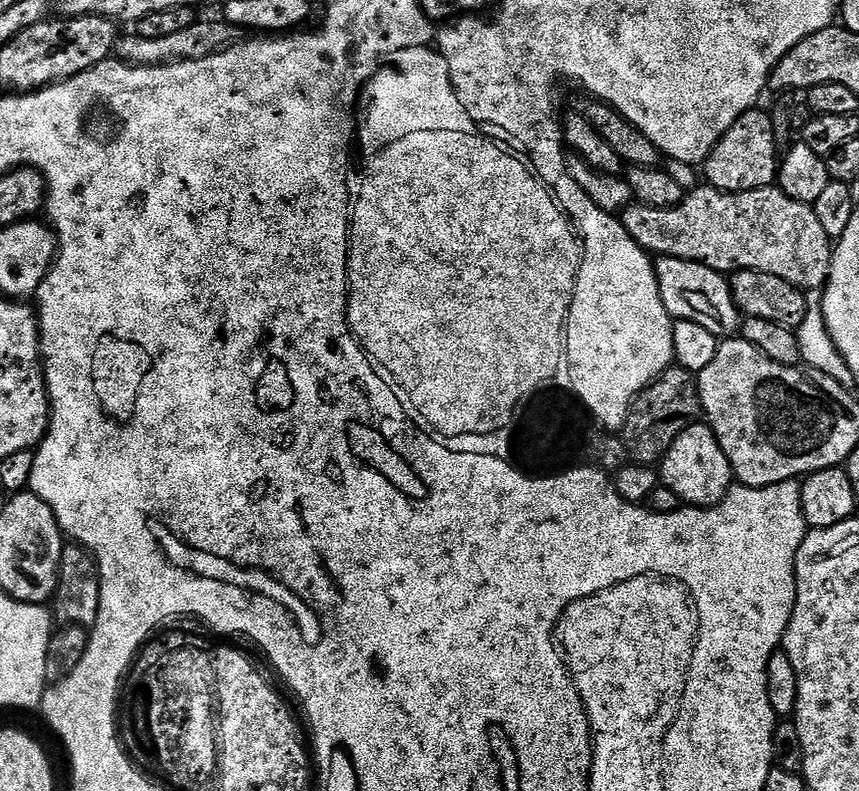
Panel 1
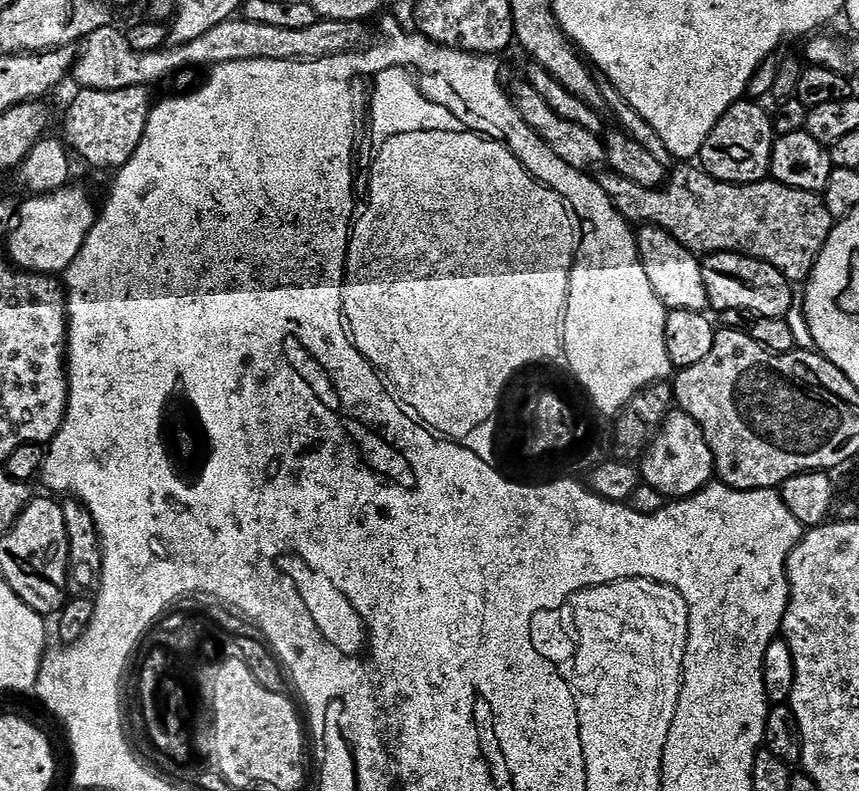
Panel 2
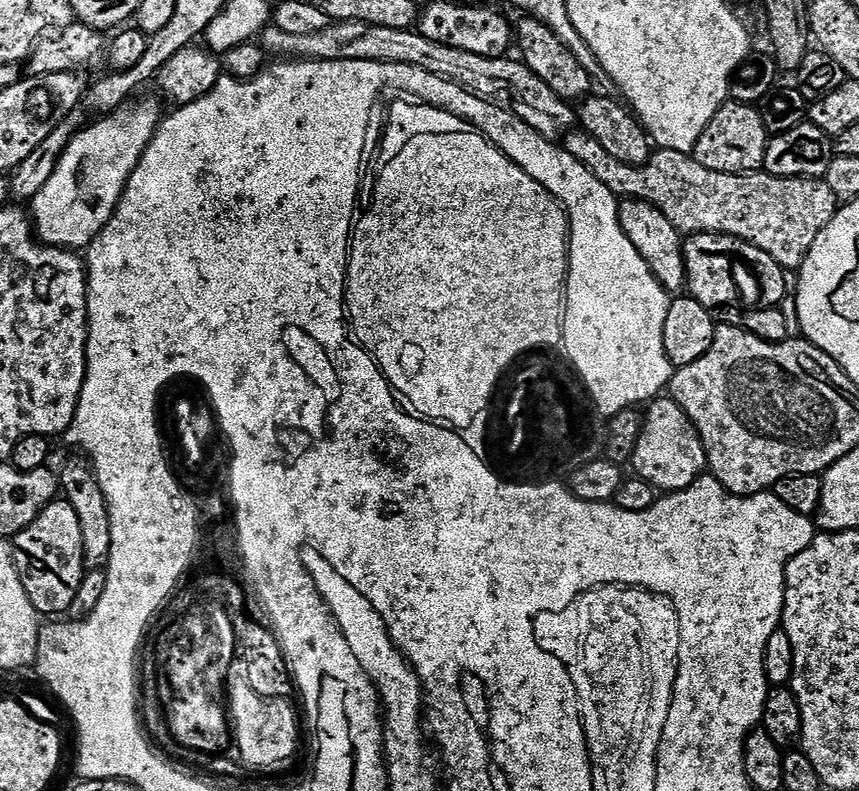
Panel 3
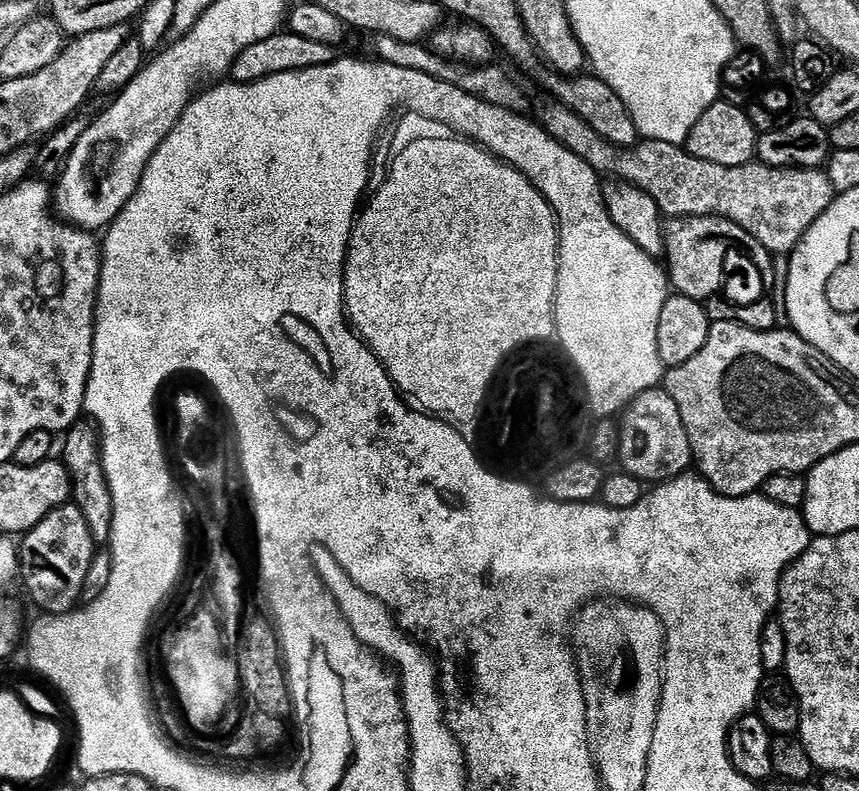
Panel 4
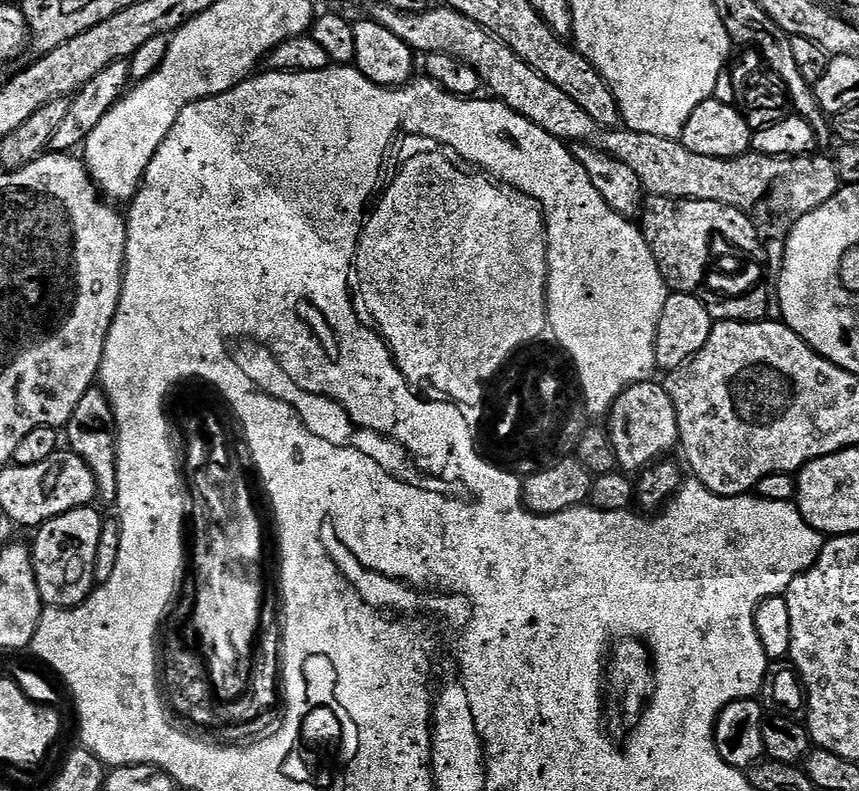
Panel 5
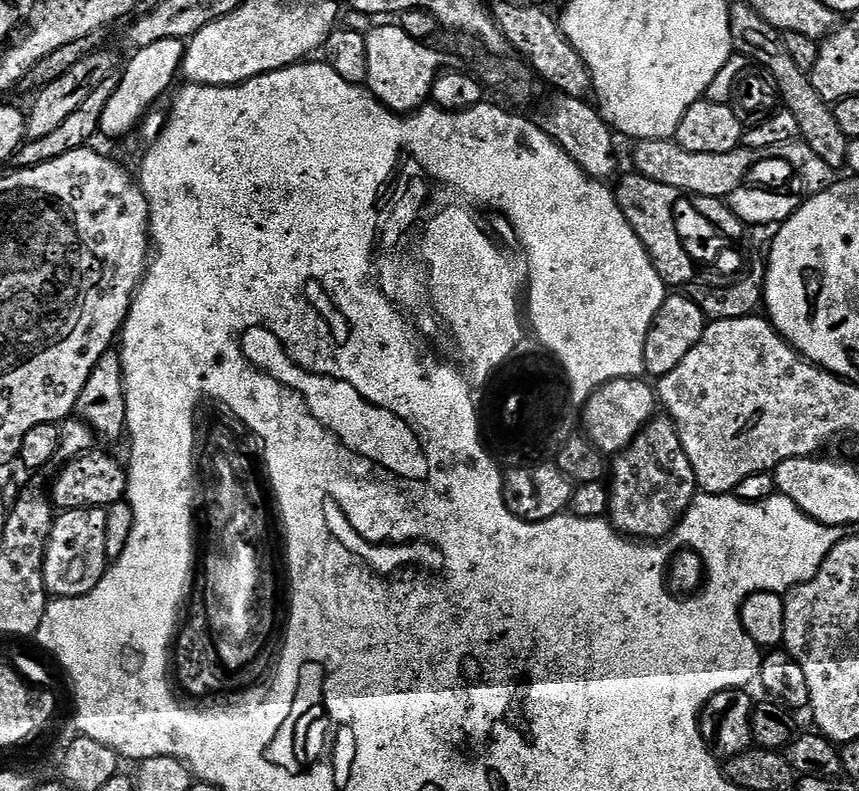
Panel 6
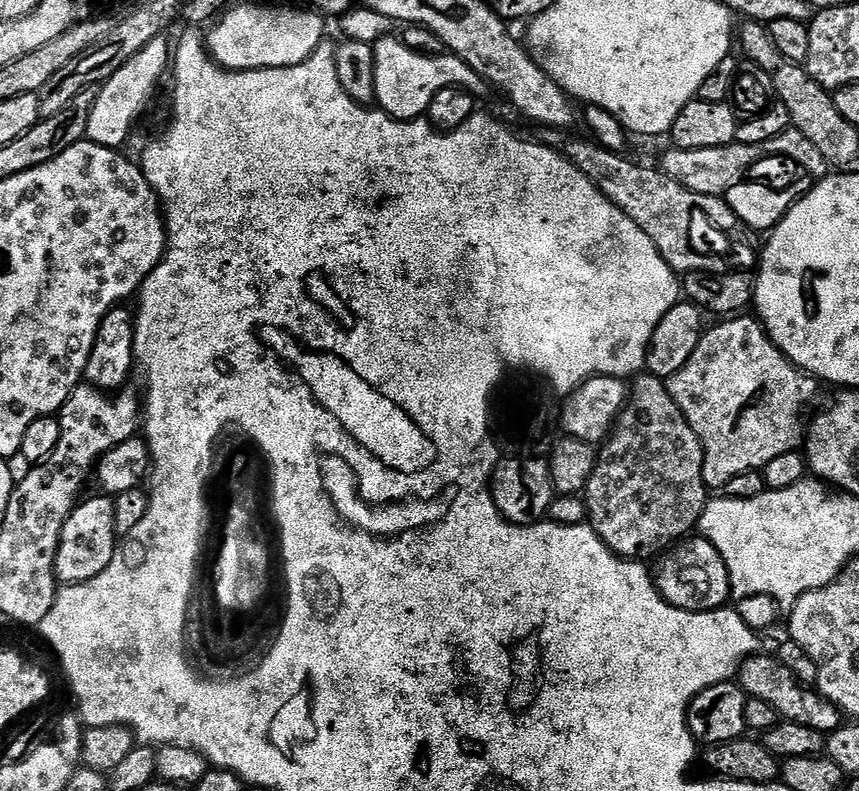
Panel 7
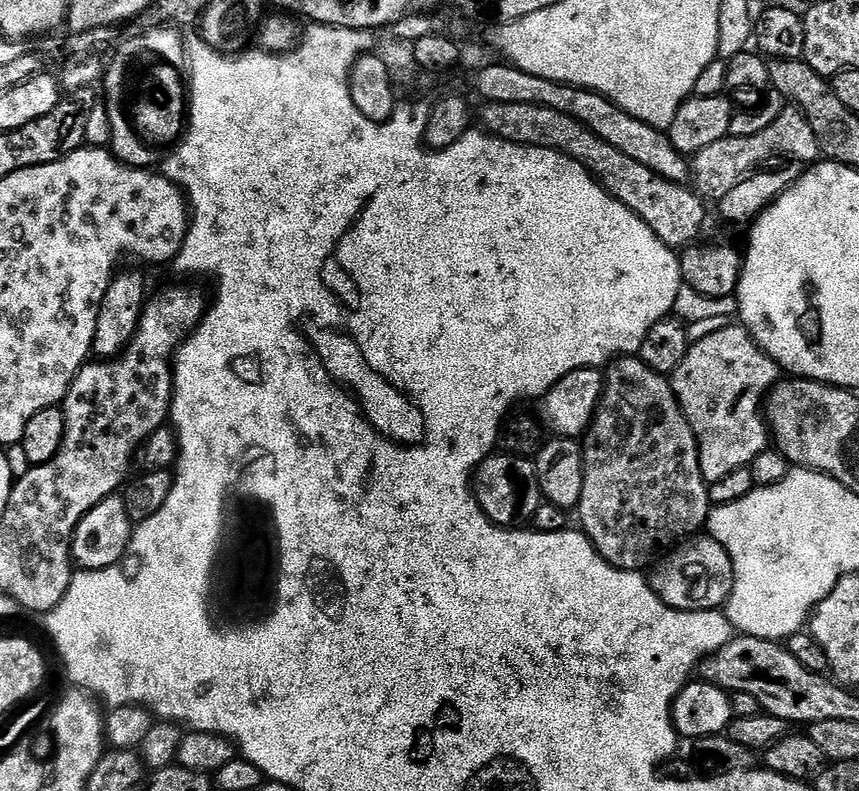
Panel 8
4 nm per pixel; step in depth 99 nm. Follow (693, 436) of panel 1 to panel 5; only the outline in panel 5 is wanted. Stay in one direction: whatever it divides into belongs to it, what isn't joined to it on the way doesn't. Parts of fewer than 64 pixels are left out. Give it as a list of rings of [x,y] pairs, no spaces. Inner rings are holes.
[[[645,382],[625,390],[612,404],[606,417],[608,437],[614,446],[617,465],[625,473],[636,474],[641,470],[665,459],[668,451],[680,442],[678,418],[674,402],[663,383]]]

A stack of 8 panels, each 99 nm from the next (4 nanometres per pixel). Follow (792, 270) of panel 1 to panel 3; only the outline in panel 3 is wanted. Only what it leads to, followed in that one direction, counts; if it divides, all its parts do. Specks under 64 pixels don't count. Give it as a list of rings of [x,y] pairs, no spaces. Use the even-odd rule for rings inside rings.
[[[583,130],[564,133],[562,147],[598,182],[604,191],[616,198],[635,198],[652,204],[681,234],[716,232],[719,236],[735,236],[745,244],[758,246],[785,270],[799,269],[804,255],[814,246],[814,238],[834,218],[838,202],[830,194],[823,179],[799,180],[771,176],[766,171],[750,172],[743,176],[706,170],[686,153],[661,148],[642,166],[631,168],[610,154]]]

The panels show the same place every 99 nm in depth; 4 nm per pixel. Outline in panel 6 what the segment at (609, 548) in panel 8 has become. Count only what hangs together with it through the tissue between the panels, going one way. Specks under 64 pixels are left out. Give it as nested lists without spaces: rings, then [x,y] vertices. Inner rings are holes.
[[[667,415],[652,419],[632,439],[632,445],[611,461],[608,516],[612,527],[629,538],[660,542],[671,537],[697,495],[694,466],[690,466],[690,458],[682,450],[682,438],[678,438],[675,422]]]

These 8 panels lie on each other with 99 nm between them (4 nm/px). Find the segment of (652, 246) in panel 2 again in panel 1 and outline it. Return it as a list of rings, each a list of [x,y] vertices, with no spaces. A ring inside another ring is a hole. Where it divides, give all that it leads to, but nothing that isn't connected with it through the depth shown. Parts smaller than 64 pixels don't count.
[[[661,256],[655,261],[656,281],[662,302],[673,321],[698,322],[717,338],[728,338],[739,329],[742,313],[732,297],[732,287],[721,273],[710,266],[673,256]]]

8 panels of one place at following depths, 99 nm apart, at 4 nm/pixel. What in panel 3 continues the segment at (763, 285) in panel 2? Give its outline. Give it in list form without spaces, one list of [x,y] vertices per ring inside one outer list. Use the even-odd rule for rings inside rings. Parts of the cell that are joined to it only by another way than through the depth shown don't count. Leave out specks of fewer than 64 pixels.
[[[698,232],[689,235],[683,241],[684,252],[684,278],[686,281],[687,295],[692,299],[702,302],[709,310],[724,310],[736,300],[736,280],[732,277],[732,267],[736,259],[741,256],[748,268],[756,268],[756,276],[761,280],[760,288],[764,291],[763,303],[768,306],[780,306],[785,303],[790,288],[784,285],[785,269],[780,267],[770,254],[758,250],[758,246],[745,244],[735,236],[719,236],[716,232]]]

